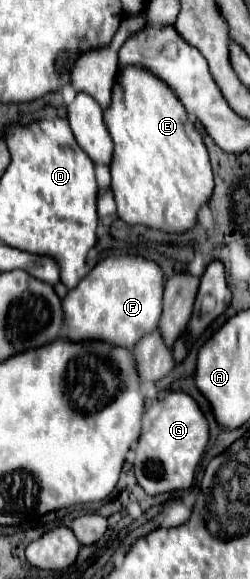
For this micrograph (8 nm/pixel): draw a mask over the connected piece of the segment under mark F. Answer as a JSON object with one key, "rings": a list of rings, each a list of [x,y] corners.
{"rings":[[[109,255],[101,259],[87,277],[79,281],[75,289],[67,293],[63,299],[63,311],[67,315],[67,337],[69,339],[107,339],[111,345],[121,345],[127,349],[133,349],[133,345],[147,335],[147,331],[153,331],[159,325],[161,311],[163,311],[163,287],[165,287],[165,275],[163,267],[147,259],[143,255]]]}

